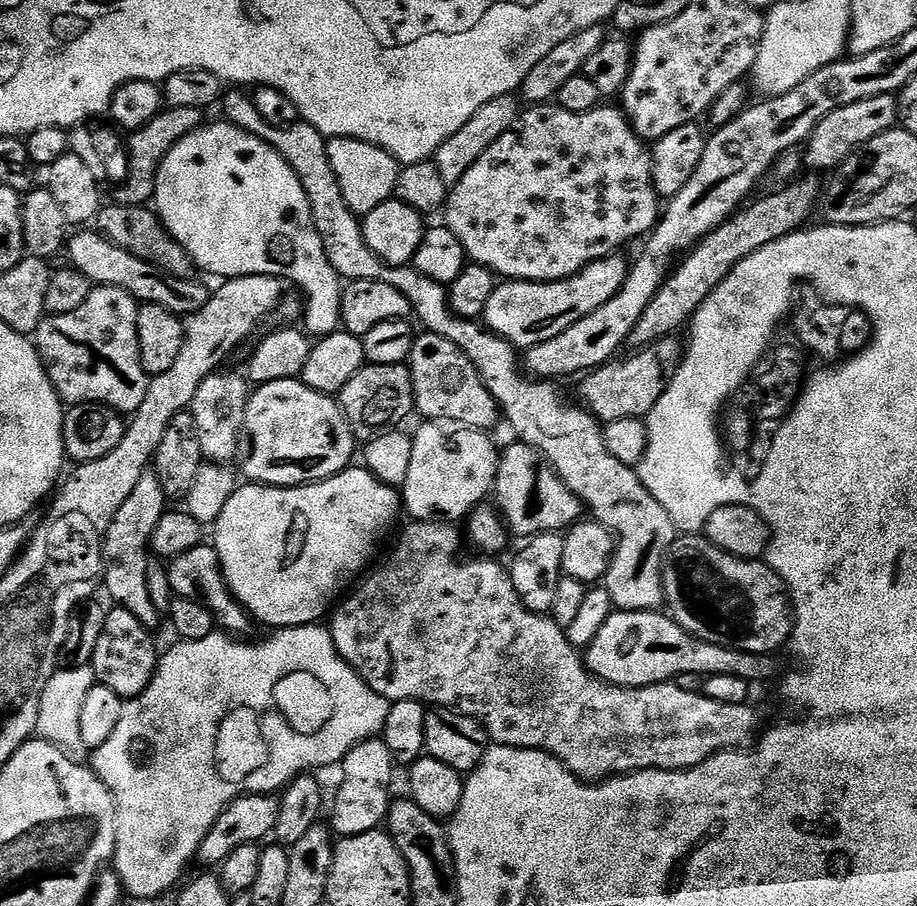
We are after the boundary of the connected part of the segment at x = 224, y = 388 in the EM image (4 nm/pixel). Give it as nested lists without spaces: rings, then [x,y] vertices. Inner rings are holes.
[[[224,371],[211,372],[206,382],[198,386],[198,394],[194,394],[190,409],[194,422],[198,426],[198,442],[202,442],[205,461],[221,466],[237,459],[250,395],[249,381],[243,375],[240,377],[236,372]]]

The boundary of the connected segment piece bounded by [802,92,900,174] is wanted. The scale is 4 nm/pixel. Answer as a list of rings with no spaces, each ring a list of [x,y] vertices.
[[[893,93],[878,94],[874,98],[862,98],[862,102],[850,102],[850,106],[838,106],[838,110],[830,110],[822,122],[808,135],[802,148],[802,164],[805,169],[816,174],[828,174],[842,166],[846,158],[850,158],[870,138],[878,138],[878,134],[886,134],[891,128],[897,127],[900,119],[900,101]]]

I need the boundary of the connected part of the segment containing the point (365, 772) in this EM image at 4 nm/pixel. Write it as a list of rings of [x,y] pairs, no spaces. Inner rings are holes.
[[[372,737],[358,743],[341,760],[342,780],[332,808],[330,828],[337,837],[357,836],[375,832],[385,823],[390,803],[390,782],[394,761],[384,740]]]

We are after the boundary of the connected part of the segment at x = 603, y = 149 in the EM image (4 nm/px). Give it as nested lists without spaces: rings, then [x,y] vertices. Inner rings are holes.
[[[555,102],[537,104],[521,111],[514,126],[506,130],[506,134],[502,134],[502,138],[498,138],[498,142],[494,142],[490,150],[486,150],[486,154],[482,154],[482,158],[478,158],[478,162],[474,162],[470,170],[466,170],[466,174],[462,174],[457,184],[451,185],[447,205],[442,212],[442,216],[448,219],[445,220],[446,227],[462,242],[465,257],[471,263],[486,266],[504,280],[534,282],[564,280],[567,276],[578,274],[578,270],[582,270],[590,262],[619,253],[623,244],[647,237],[661,215],[662,204],[656,195],[656,187],[652,185],[652,153],[645,140],[632,129],[623,111],[616,106],[601,106],[586,114],[570,114],[570,110],[560,107]]]

